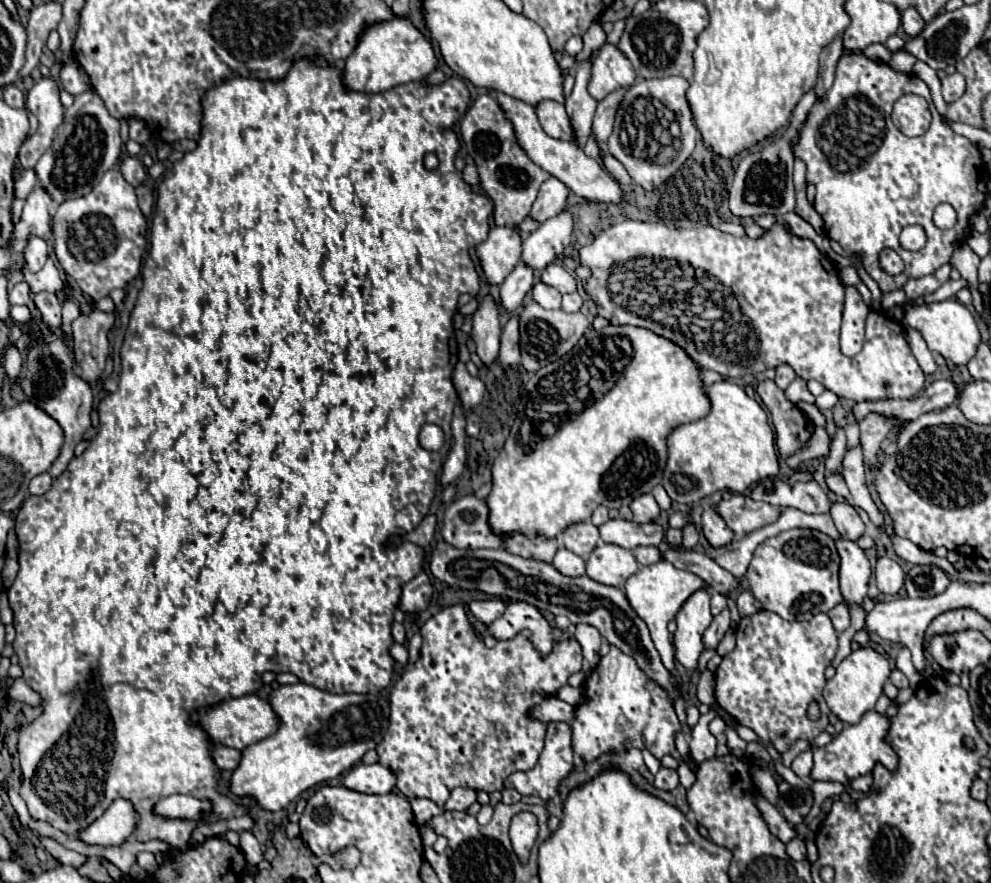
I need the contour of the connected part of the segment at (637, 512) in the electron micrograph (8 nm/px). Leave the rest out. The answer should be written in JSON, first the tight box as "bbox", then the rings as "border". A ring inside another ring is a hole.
{"bbox":[630,494,662,524],"border":[[[642,494],[636,500],[632,500],[630,510],[634,514],[634,522],[638,522],[638,524],[656,522],[660,518],[660,512],[662,512],[652,494]]]}

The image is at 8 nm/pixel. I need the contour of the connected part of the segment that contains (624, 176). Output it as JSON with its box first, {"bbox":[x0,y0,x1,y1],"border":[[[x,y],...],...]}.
{"bbox":[602,152,630,184],"border":[[[604,152],[604,154],[602,154],[602,164],[604,164],[604,168],[608,170],[608,174],[614,176],[620,184],[630,184],[630,176],[628,176],[626,168],[624,168],[610,152]]]}

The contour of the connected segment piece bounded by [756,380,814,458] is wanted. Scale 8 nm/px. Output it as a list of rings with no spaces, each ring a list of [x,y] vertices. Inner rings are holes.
[[[760,380],[756,386],[764,406],[772,414],[772,422],[776,428],[776,444],[782,458],[788,458],[796,450],[800,450],[810,438],[814,426],[810,420],[792,404],[780,388],[776,388],[774,380]]]

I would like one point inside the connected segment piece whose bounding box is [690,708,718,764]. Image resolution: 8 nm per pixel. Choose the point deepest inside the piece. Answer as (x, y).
(703, 745)

